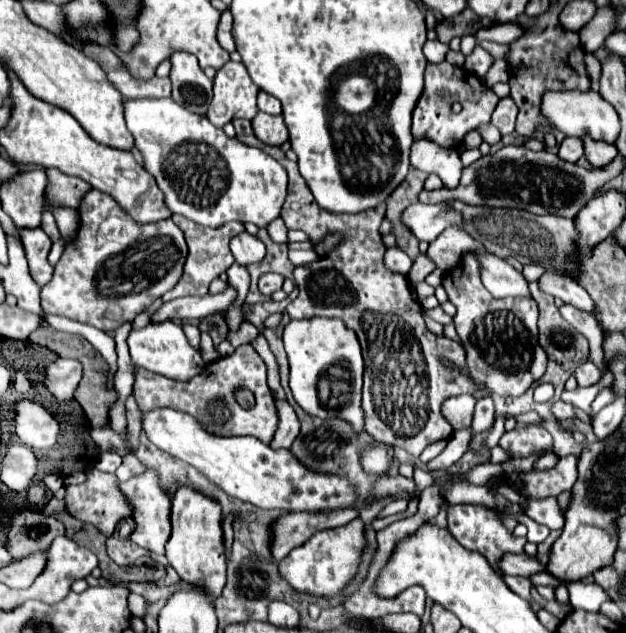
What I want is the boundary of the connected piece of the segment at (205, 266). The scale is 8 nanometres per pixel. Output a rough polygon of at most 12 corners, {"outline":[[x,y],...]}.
{"outline":[[185,216],[175,224],[185,236],[181,280],[163,296],[205,296],[211,280],[235,262],[231,238],[241,222],[197,226]]}

